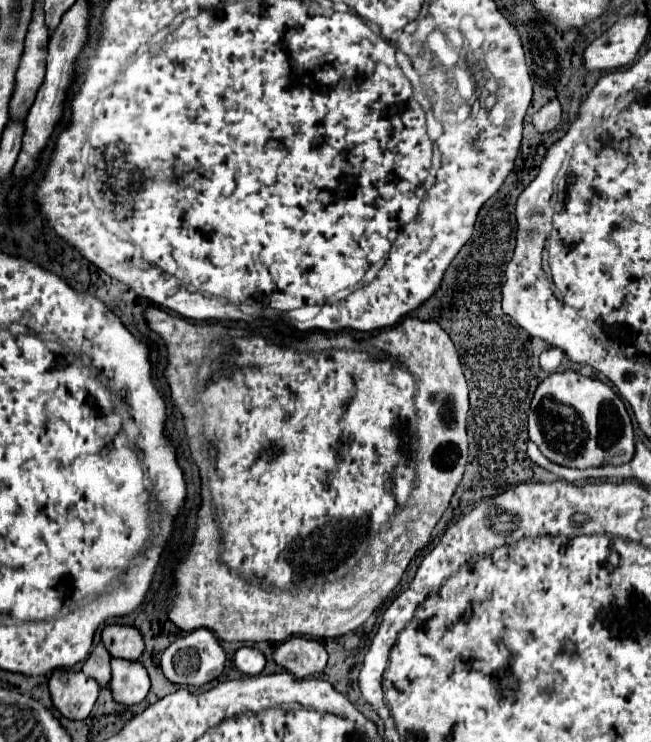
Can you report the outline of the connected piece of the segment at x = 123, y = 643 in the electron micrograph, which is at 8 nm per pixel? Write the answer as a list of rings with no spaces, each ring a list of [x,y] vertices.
[[[117,624],[105,626],[101,642],[109,650],[111,658],[139,660],[143,654],[143,636],[133,626],[117,626]]]

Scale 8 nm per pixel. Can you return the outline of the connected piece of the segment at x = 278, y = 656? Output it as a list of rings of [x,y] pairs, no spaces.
[[[289,638],[275,648],[273,660],[295,678],[307,678],[323,672],[327,664],[327,650],[317,640]]]

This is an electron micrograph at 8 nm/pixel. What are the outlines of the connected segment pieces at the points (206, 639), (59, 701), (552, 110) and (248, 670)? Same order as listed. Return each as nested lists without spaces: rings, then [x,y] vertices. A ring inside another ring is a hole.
[[[195,630],[183,638],[177,638],[161,656],[161,670],[165,678],[179,686],[189,688],[201,688],[209,682],[213,682],[225,668],[225,652],[219,646],[217,638],[209,630]]]
[[[73,670],[53,672],[49,678],[53,706],[69,720],[85,720],[99,694],[99,684]]]
[[[559,100],[547,102],[535,116],[533,126],[537,132],[553,132],[561,126],[561,104]]]
[[[243,646],[237,650],[233,664],[237,666],[239,672],[243,672],[247,676],[257,676],[265,668],[265,656],[257,648]]]

